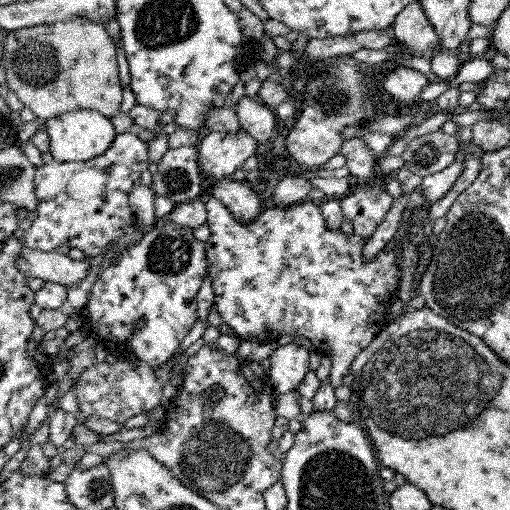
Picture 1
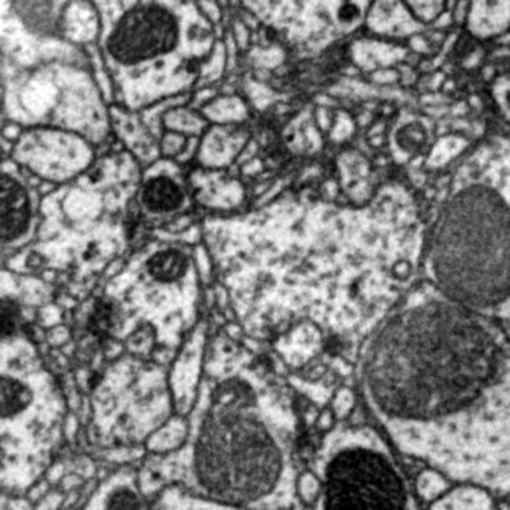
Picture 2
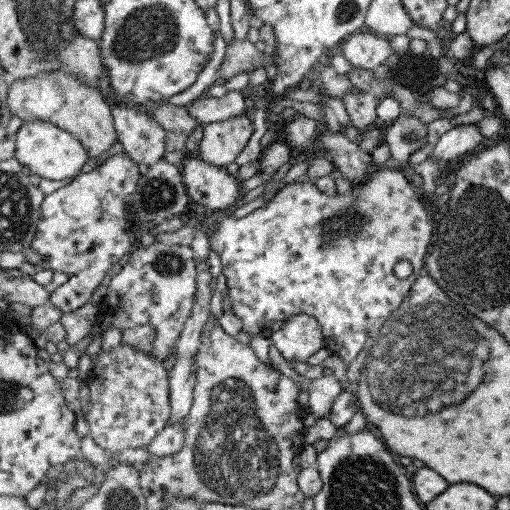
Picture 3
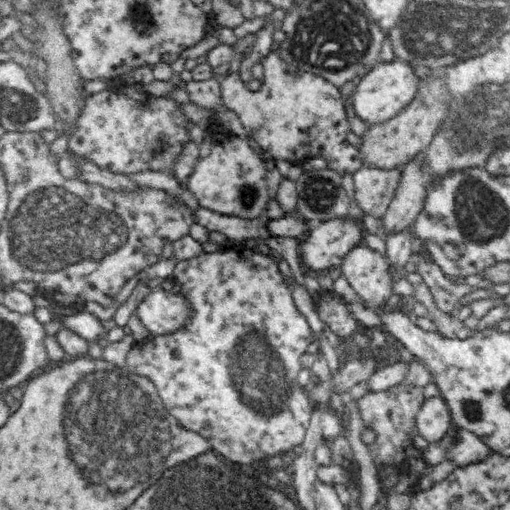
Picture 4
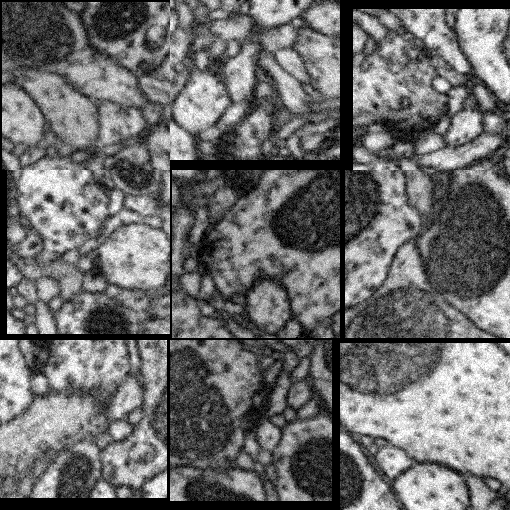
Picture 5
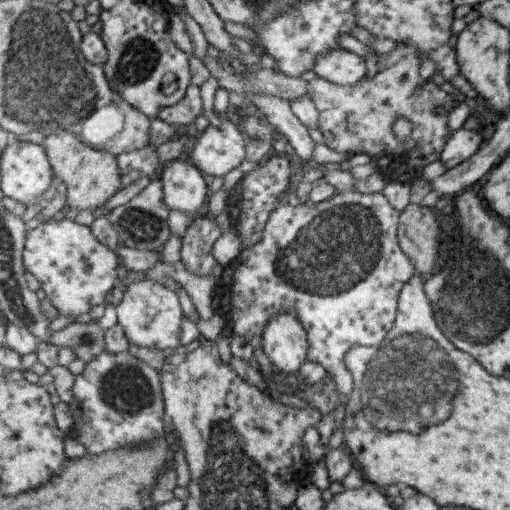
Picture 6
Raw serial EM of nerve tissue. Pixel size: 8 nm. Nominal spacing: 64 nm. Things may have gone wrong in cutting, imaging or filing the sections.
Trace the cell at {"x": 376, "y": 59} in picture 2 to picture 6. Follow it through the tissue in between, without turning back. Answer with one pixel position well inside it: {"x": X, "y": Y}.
{"x": 341, "y": 67}

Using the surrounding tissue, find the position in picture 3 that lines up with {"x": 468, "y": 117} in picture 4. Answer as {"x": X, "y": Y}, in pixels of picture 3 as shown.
{"x": 57, "y": 61}

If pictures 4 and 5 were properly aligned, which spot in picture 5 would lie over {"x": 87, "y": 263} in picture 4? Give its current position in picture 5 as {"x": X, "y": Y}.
{"x": 219, "y": 382}

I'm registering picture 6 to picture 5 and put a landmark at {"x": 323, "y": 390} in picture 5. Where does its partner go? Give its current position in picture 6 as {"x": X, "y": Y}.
{"x": 360, "y": 450}

